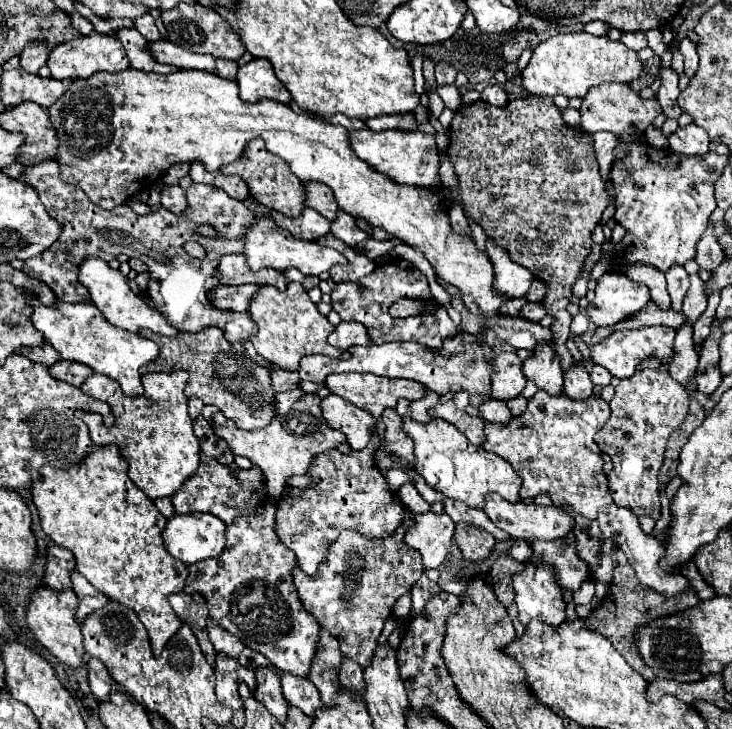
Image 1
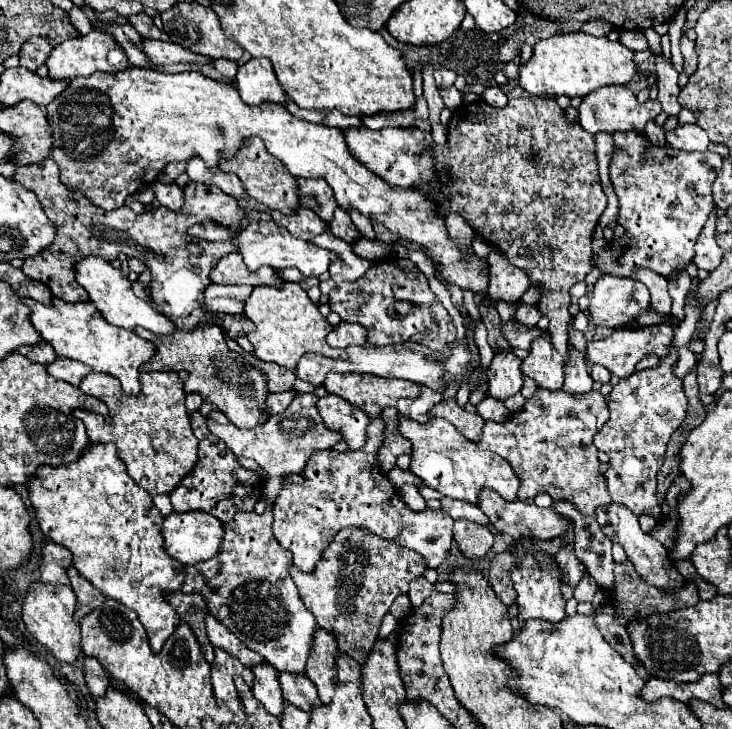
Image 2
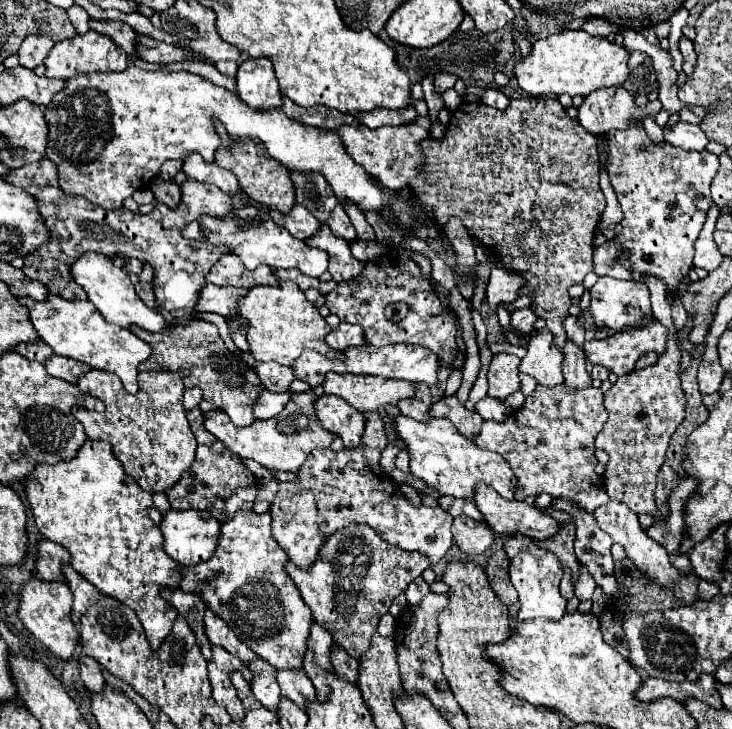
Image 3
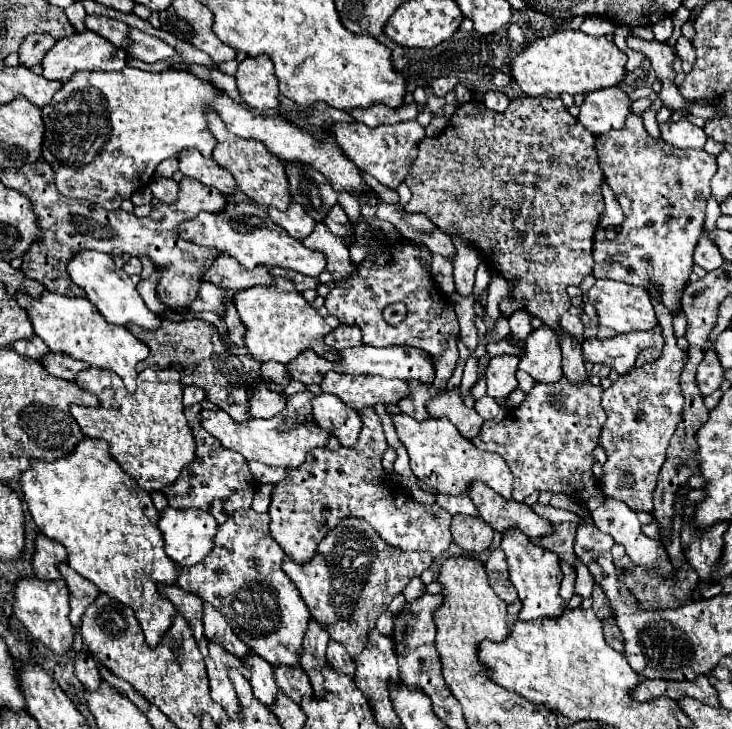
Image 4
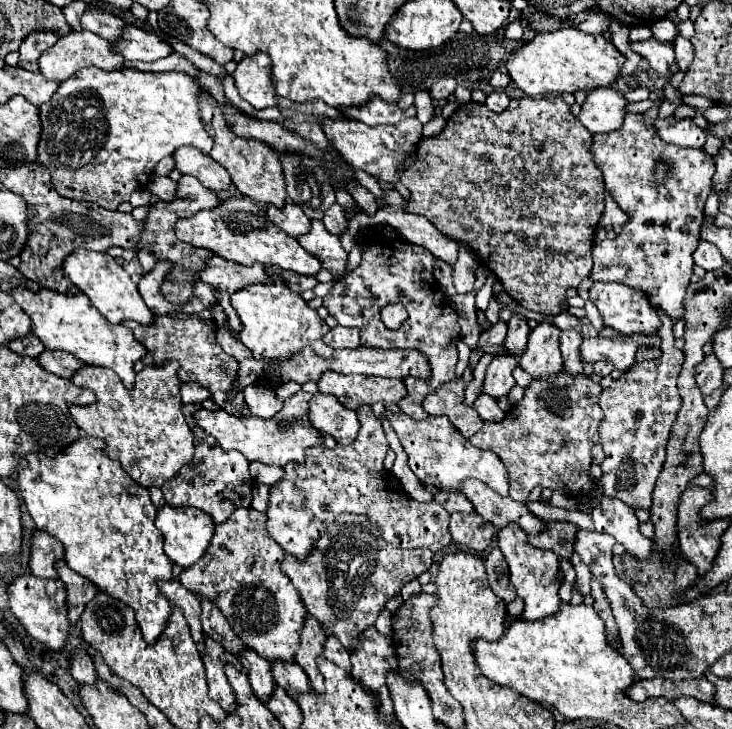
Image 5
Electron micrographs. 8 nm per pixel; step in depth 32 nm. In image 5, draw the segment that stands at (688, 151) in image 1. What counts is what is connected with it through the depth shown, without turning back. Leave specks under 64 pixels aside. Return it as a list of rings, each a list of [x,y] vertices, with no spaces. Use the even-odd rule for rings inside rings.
[[[672,116],[666,120],[656,120],[658,136],[680,148],[702,148],[706,142],[706,132],[698,128],[690,118],[674,120]]]

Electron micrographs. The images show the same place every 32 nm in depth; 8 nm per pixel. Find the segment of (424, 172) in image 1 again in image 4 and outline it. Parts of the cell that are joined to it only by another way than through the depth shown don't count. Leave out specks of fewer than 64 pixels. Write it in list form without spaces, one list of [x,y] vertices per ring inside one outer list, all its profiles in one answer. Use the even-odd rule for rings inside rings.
[[[416,120],[400,122],[394,126],[378,126],[378,128],[366,128],[358,122],[346,124],[338,122],[330,128],[330,132],[336,136],[338,146],[344,150],[344,154],[364,172],[372,174],[380,184],[396,190],[400,184],[404,184],[406,174],[410,174],[412,164],[418,158],[418,142],[426,138],[424,128]]]

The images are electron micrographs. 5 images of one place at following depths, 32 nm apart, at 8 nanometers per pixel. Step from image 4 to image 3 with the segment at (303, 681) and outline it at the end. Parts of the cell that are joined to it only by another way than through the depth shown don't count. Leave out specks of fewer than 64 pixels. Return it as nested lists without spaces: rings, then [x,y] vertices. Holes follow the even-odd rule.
[[[278,670],[276,674],[282,696],[292,700],[298,708],[306,710],[308,702],[316,702],[316,690],[310,682],[310,678],[306,678],[304,670]]]

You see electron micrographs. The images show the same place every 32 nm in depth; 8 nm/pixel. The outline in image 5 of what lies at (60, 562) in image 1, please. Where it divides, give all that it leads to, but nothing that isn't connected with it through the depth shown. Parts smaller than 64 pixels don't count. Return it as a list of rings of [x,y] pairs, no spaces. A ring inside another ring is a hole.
[[[36,530],[32,538],[32,552],[30,552],[30,568],[32,574],[38,578],[56,578],[58,572],[54,570],[54,562],[64,558],[62,544],[48,536],[46,532]]]

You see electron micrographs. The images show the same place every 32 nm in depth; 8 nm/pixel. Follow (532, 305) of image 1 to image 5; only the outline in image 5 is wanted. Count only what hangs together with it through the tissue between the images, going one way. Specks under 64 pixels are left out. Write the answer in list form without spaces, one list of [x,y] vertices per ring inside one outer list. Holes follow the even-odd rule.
[[[512,314],[512,318],[508,320],[508,336],[504,340],[504,344],[508,346],[508,354],[519,358],[526,350],[529,334],[528,318]]]

